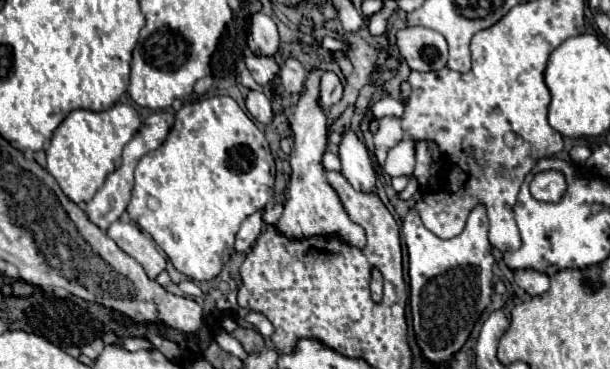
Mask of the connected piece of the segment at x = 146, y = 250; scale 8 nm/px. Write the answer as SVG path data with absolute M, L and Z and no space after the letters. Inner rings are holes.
M121 220L113 222L107 230L107 236L131 258L135 258L149 278L157 278L161 270L165 270L165 258L157 252L155 244L149 236L145 236L135 224L125 224Z

